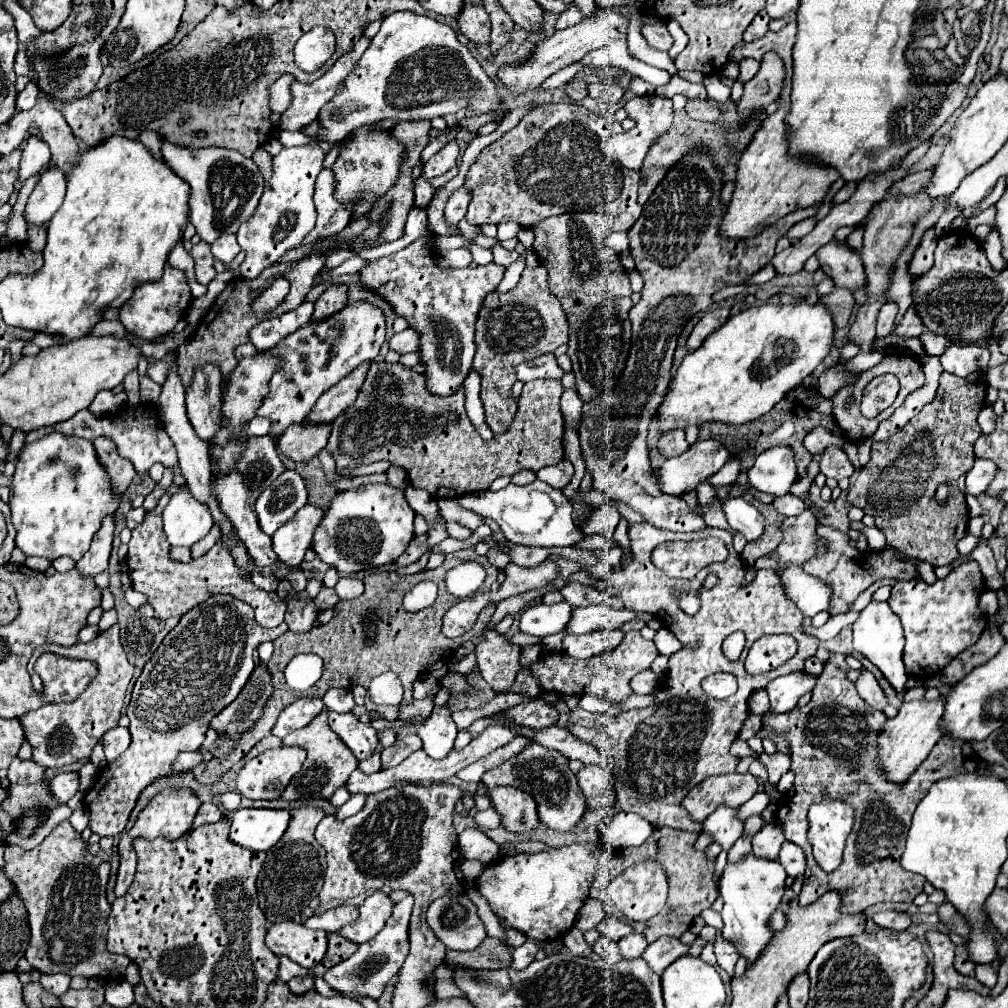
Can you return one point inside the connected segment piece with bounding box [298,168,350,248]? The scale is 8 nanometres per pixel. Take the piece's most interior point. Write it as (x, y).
(332, 217)

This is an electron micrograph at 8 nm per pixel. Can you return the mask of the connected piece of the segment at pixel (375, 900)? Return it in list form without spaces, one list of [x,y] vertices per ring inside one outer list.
[[[372,892],[358,906],[358,920],[340,928],[338,934],[344,936],[346,940],[356,942],[356,944],[372,940],[372,936],[376,936],[382,930],[382,926],[386,924],[386,920],[390,918],[392,906],[394,906],[394,902],[386,894]]]

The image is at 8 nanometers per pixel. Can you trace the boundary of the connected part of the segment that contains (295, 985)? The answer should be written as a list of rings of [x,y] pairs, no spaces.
[[[306,974],[306,976],[298,976],[298,978],[292,978],[288,982],[288,988],[294,992],[294,994],[304,994],[308,992],[310,988],[314,988],[314,974]]]

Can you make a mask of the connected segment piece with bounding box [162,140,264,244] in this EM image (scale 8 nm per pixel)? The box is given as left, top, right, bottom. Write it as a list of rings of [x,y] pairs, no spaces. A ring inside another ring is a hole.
[[[162,140],[162,156],[172,172],[190,186],[190,222],[206,244],[212,244],[220,234],[238,232],[240,224],[254,214],[262,196],[264,178],[252,158],[244,158],[240,152],[226,148],[192,150],[166,140]]]

